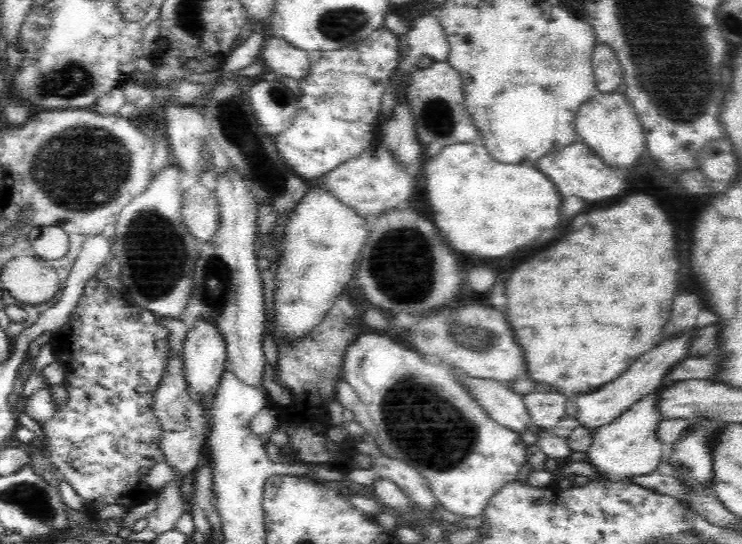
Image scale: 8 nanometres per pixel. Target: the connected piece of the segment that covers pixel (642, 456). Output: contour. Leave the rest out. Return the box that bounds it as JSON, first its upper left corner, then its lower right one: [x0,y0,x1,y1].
[586,390,662,482]

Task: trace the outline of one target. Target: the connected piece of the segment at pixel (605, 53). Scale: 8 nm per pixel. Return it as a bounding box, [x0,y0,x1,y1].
[592,42,624,94]

